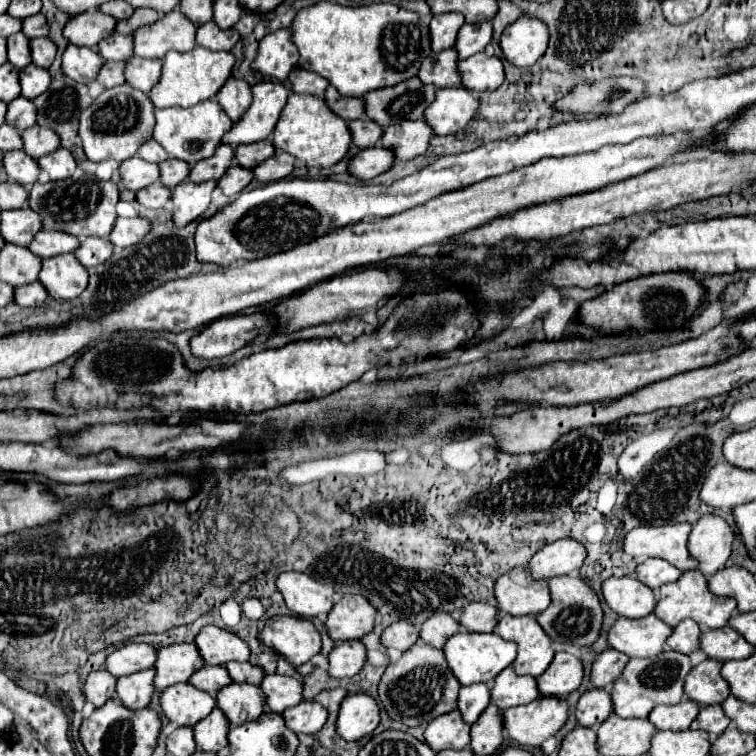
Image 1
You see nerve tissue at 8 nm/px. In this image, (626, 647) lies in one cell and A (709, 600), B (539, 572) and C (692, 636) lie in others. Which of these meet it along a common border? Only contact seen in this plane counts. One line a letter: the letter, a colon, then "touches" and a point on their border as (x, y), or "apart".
A: touches (662, 621)
B: apart
C: touches (667, 637)

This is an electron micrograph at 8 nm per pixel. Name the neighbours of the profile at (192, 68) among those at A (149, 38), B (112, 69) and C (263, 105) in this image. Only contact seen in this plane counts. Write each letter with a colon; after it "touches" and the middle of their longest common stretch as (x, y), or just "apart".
A: touches (176, 50)
B: apart
C: apart

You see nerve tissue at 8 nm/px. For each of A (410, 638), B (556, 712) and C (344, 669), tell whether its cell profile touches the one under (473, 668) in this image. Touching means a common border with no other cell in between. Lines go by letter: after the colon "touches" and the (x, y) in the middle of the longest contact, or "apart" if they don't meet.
A: apart
B: apart
C: apart

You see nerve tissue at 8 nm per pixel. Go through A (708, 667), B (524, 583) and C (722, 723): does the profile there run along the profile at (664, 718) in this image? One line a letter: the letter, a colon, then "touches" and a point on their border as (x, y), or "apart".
A: touches (692, 701)
B: apart
C: touches (695, 717)

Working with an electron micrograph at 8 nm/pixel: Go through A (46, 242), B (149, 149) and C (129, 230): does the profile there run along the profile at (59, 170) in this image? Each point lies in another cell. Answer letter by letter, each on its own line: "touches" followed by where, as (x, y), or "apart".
A: apart
B: apart
C: apart

